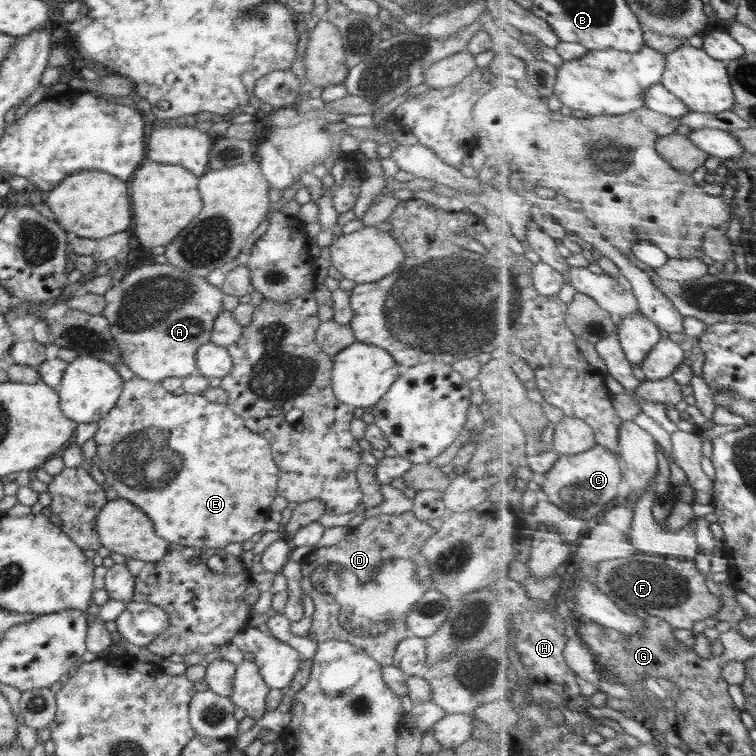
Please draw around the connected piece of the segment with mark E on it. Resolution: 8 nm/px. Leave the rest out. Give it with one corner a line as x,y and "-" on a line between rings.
132,377
123,382
122,394
118,397
114,408
106,414
98,423
96,435
93,439
97,445
97,454
100,459
99,469
104,474
107,483
112,487
119,498
128,500
153,522
155,533
170,543
184,545
194,549
224,548
230,542
244,542
255,540
264,531
264,523
270,518
271,504
278,495
278,482
280,470
270,449
268,440
251,432
244,425
242,417
226,404
210,402
202,394
183,393
174,395
166,391
161,383
154,383
140,377

